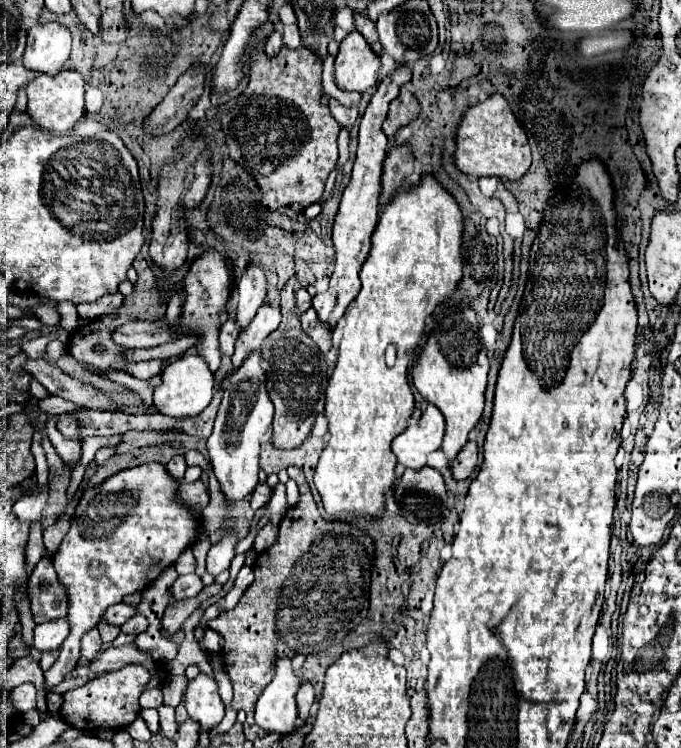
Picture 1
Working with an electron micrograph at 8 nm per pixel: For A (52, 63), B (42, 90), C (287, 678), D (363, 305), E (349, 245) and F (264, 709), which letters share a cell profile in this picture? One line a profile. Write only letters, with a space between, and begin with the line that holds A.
A
B
C F
D
E

